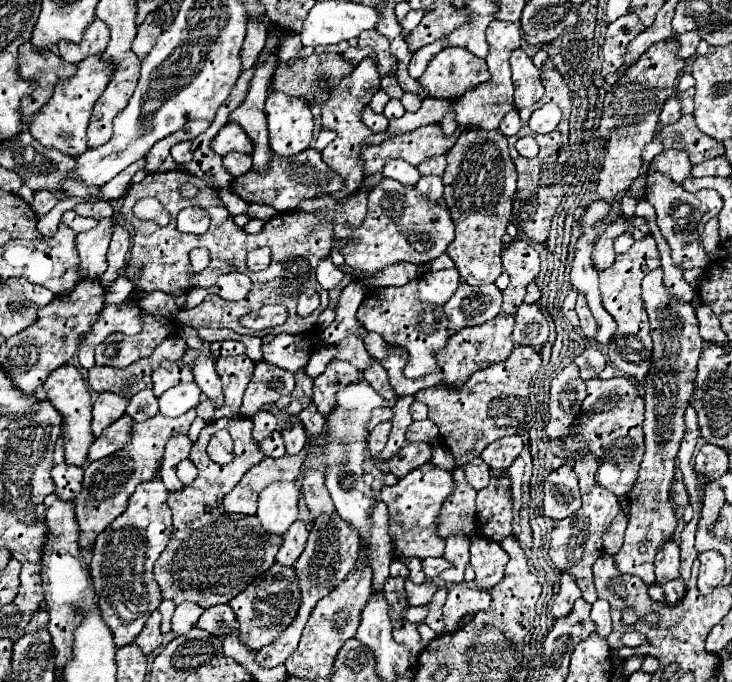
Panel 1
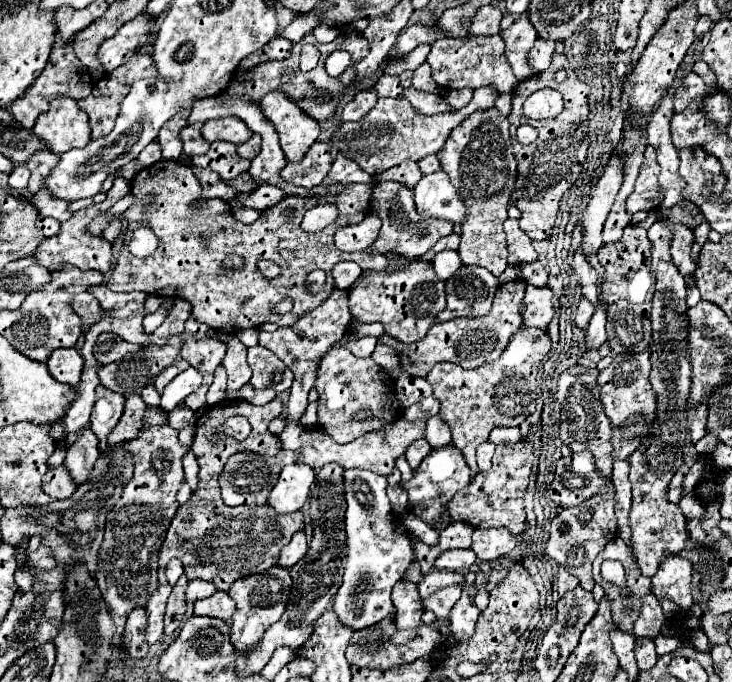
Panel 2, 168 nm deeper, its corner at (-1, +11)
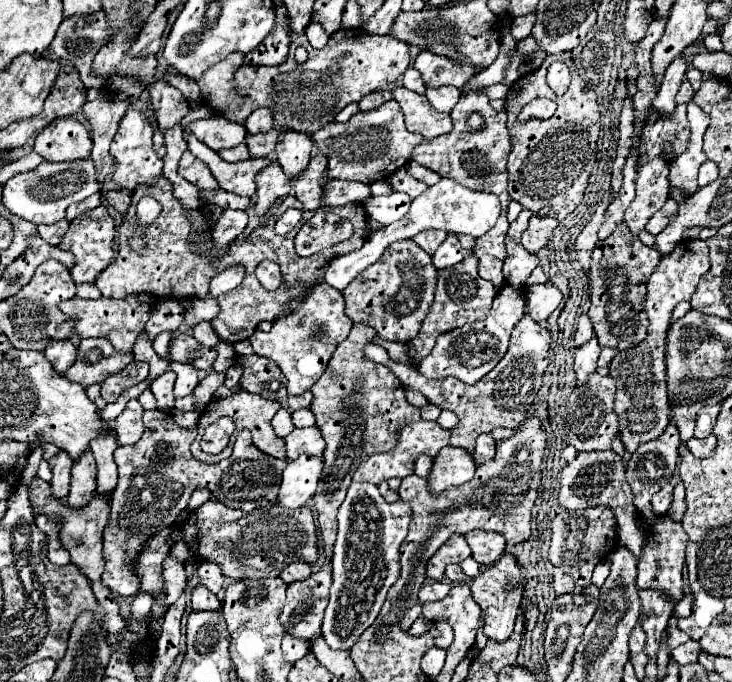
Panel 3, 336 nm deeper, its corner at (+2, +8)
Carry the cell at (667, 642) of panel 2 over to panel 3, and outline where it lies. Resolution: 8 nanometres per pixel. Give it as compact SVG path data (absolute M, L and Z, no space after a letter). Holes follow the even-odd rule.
M688 640L686 644L680 644L678 648L672 650L672 658L674 658L680 666L698 662L698 656L700 656L700 644L696 644L696 640Z

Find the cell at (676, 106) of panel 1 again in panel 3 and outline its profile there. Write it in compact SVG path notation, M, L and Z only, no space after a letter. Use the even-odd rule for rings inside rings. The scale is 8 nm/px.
M654 158L638 168L636 198L632 200L624 216L624 222L634 236L638 236L644 230L646 222L654 216L654 212L666 204L670 192L668 172L670 168L666 160L660 158Z

